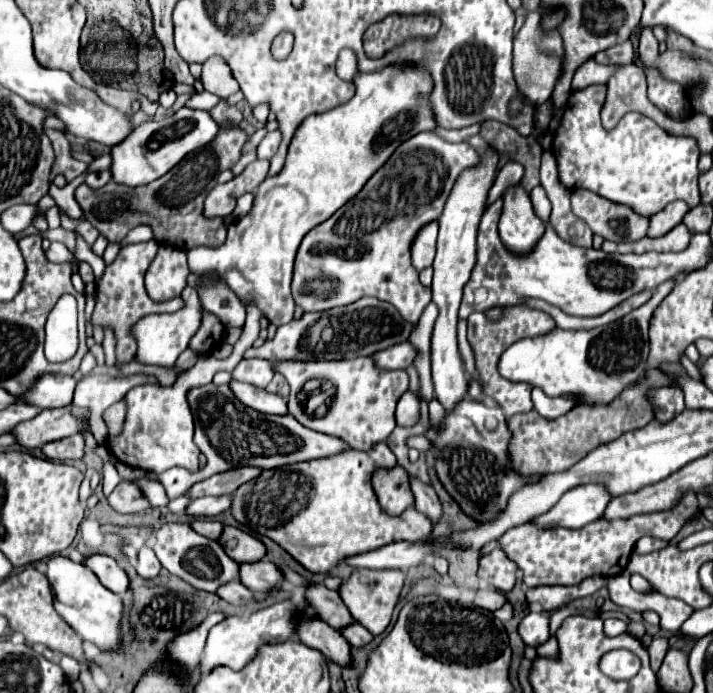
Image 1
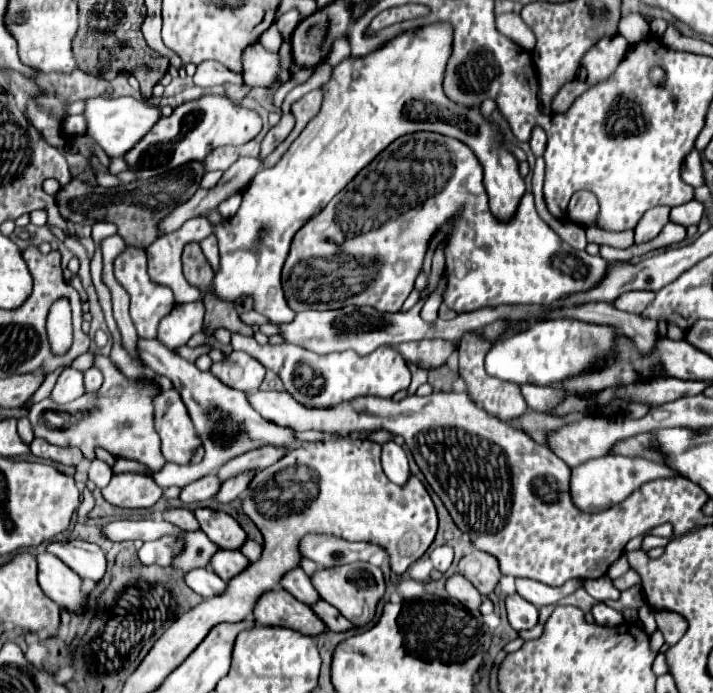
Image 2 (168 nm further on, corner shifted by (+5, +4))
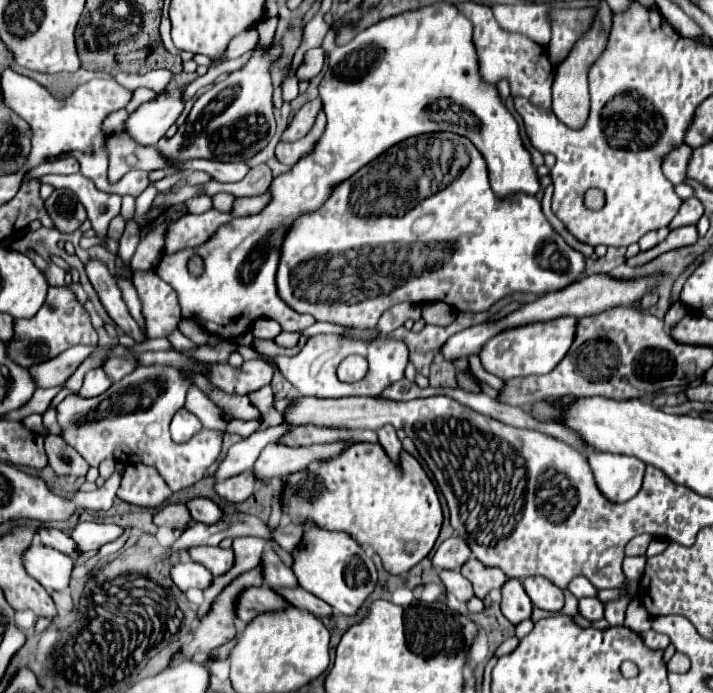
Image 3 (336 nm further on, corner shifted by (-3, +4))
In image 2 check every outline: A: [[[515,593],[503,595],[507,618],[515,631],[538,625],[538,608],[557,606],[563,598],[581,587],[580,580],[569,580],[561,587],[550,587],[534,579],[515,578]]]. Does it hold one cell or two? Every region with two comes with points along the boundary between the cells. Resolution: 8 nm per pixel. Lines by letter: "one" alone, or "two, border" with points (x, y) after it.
A: two, border (515, 592), (526, 599), (537, 608)

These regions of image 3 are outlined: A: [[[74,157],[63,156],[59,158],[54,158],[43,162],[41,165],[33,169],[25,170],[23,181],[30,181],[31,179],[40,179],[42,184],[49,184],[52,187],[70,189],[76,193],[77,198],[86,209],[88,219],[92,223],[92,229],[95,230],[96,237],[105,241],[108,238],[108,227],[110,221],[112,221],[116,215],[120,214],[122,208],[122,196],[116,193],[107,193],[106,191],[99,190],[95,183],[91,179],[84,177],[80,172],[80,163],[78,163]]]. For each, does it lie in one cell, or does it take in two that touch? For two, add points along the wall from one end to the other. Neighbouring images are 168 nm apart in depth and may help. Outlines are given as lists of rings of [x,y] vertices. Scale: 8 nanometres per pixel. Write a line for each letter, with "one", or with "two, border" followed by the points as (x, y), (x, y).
A: two, border (79, 172), (77, 171), (72, 174), (47, 173), (39, 178)

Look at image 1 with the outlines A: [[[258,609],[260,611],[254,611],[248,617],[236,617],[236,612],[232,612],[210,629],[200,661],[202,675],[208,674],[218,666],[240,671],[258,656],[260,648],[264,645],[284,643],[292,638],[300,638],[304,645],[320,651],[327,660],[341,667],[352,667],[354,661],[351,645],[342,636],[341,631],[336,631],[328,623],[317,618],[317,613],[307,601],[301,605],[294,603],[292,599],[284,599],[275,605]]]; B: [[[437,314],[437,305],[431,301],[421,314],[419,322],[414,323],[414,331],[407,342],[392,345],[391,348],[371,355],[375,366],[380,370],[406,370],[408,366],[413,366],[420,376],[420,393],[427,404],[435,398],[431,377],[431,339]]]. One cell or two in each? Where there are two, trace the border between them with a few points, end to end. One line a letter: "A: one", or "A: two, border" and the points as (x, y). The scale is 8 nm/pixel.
A: two, border (316, 617), (304, 619), (299, 624), (296, 629), (297, 637)
B: two, border (407, 342), (415, 350), (412, 361), (413, 365)

